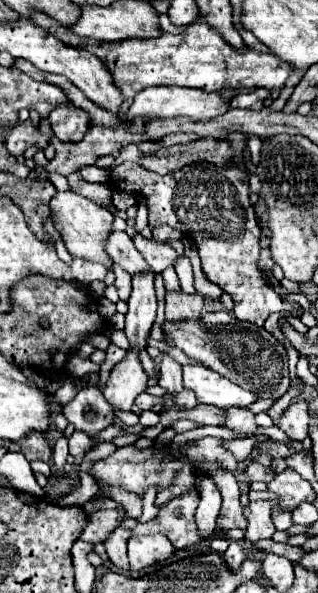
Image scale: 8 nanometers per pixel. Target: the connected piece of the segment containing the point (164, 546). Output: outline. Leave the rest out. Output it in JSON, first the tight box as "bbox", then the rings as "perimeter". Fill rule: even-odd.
{"bbox":[129,534,175,572],"perimeter":[[[161,534],[129,538],[129,562],[131,562],[133,572],[139,572],[147,566],[163,562],[171,558],[173,552],[175,552],[173,544]]]}

